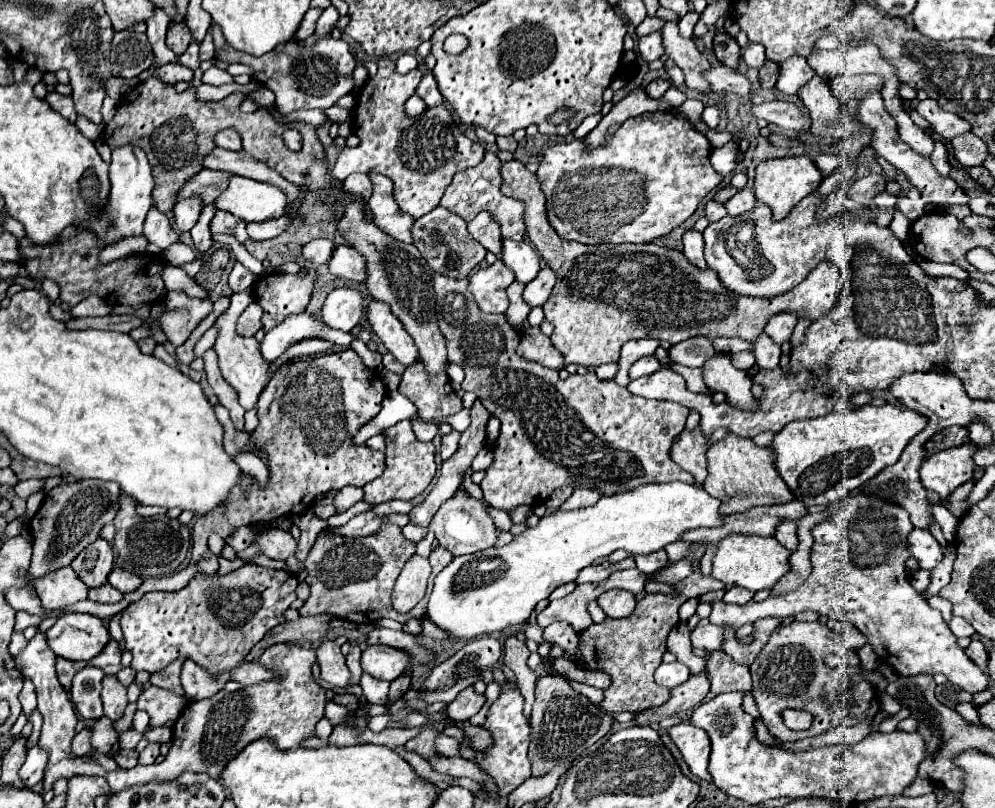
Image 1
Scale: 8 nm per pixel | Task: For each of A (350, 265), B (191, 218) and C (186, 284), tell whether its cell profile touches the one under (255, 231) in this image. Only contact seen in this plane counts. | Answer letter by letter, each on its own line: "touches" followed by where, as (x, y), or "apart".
A: apart
B: apart
C: apart

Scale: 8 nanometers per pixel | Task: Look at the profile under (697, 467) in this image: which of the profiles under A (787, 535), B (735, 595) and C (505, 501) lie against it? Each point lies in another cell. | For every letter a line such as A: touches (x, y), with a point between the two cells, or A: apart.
A: apart
B: apart
C: touches (680, 465)

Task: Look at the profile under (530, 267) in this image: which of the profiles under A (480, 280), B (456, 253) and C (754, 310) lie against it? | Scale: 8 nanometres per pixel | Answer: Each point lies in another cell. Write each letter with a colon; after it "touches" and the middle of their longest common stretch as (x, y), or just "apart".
A: touches (508, 268)
B: apart
C: touches (538, 253)

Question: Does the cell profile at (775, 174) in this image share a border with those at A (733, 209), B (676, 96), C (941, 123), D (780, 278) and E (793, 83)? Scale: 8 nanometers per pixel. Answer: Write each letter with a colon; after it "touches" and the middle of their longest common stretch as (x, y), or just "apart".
A: touches (755, 195)
B: apart
C: apart
D: touches (787, 214)
E: apart

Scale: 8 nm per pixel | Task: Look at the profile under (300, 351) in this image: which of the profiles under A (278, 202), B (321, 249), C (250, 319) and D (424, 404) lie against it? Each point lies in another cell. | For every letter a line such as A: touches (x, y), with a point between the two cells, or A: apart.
A: apart
B: apart
C: apart
D: apart

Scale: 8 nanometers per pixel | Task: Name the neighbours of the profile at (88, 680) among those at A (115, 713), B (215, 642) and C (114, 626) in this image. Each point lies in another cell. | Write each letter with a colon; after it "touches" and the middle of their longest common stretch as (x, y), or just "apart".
A: touches (100, 695)
B: apart
C: apart

